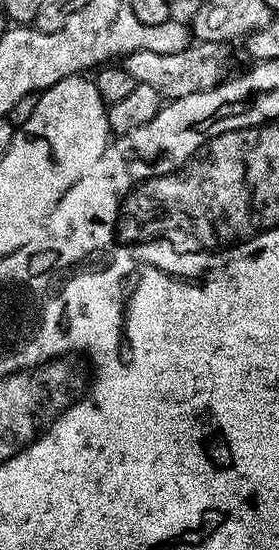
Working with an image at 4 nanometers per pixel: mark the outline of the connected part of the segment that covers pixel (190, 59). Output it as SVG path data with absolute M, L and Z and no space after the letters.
M195 42L181 52L133 52L122 59L121 64L135 82L150 84L157 88L164 100L174 100L219 85L224 77L223 62L230 60L231 50L232 47L225 42Z

